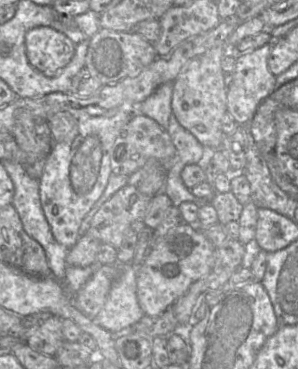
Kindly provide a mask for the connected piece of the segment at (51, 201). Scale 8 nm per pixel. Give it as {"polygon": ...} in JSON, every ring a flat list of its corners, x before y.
{"polygon":[[121,112,113,117,81,119,63,141,54,143,38,180,40,201,52,234,61,245,71,248,80,237,83,219,100,199,113,173,115,143,131,117,139,113]]}

